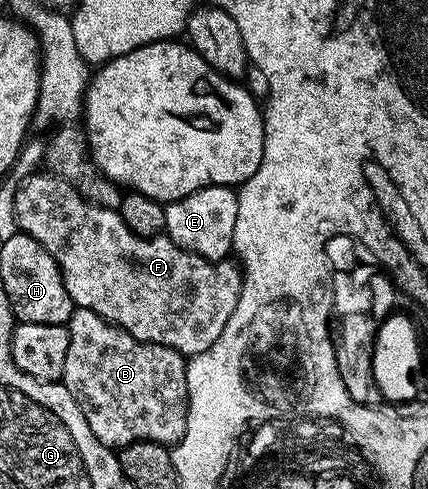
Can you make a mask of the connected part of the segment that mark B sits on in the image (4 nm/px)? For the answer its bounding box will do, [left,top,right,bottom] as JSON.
[62,308,190,450]

